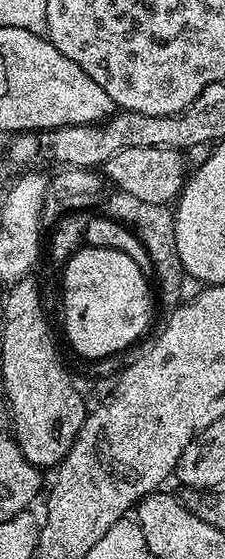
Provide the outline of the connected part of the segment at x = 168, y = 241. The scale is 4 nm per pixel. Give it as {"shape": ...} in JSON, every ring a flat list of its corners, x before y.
{"shape":[[114,191,111,194,106,201,105,216,116,219,124,227,131,229,136,235,136,239,140,239,140,243,144,243,144,251,148,251,148,259,152,259,153,280,156,282,157,292,158,289,162,292,164,304,170,305,169,307,177,306,183,300,181,283,184,278,184,270,176,251,176,231,171,206,144,203,144,199,136,199,136,195,128,195,121,191]]}

